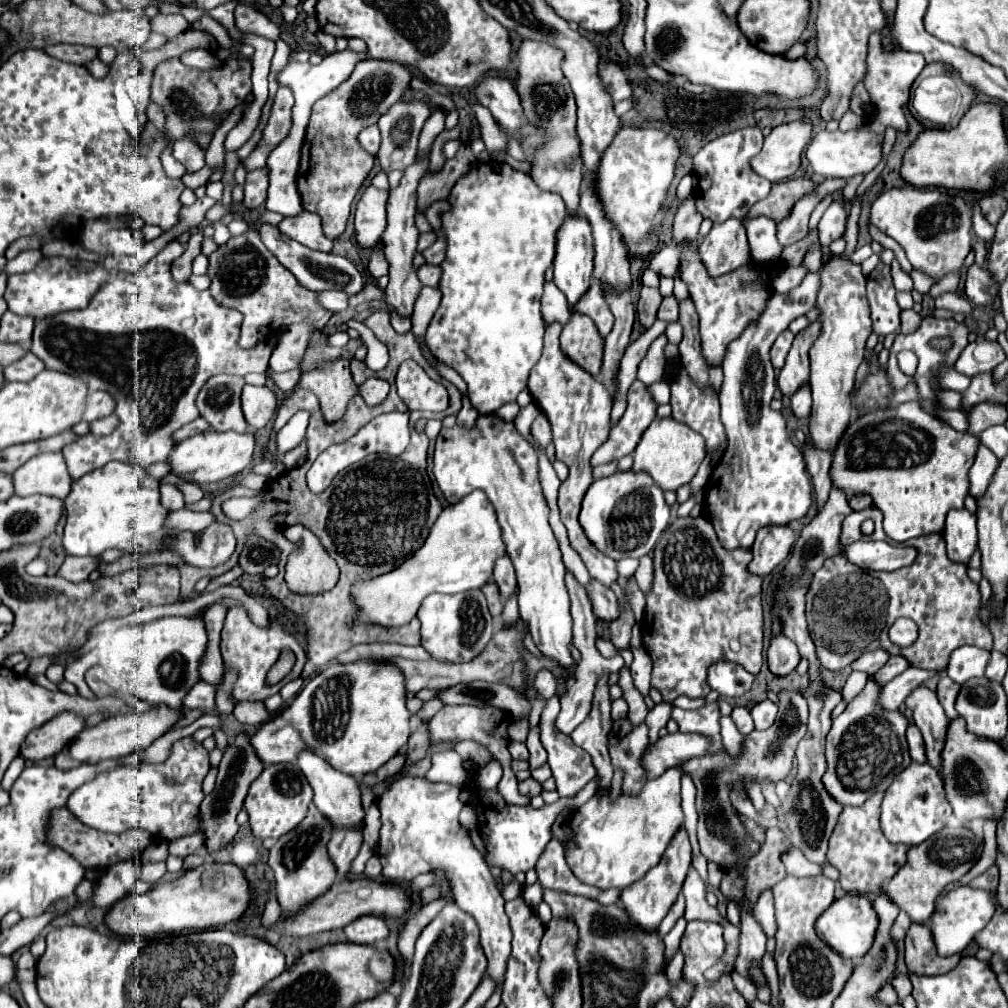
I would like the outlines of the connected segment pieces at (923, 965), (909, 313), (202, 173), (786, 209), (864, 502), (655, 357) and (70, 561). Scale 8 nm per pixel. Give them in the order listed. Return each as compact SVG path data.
M911 923L905 935L905 961L909 971L917 975L945 975L957 967L961 955L953 955L951 959L941 957L933 941L931 927Z
M905 309L901 311L901 331L903 333L909 333L909 331L915 331L921 323L921 317L919 313L915 313L913 309Z
M203 167L203 169L199 169L199 171L195 171L195 173L187 173L185 177L183 177L183 183L189 187L189 189L197 189L197 187L203 187L207 181L209 181L209 177L211 177L211 173L213 173L215 169L213 167Z
M795 177L795 179L789 179L789 181L777 183L777 185L773 185L769 197L765 197L765 201L757 203L749 211L747 219L769 217L775 223L781 223L783 219L787 219L791 215L793 205L799 199L811 195L815 189L817 189L817 183L811 181L809 177Z
M853 495L853 497L849 497L849 507L853 511L863 511L863 509L873 507L873 499L869 495Z
M659 335L659 337L651 343L651 347L649 347L649 351L647 351L647 355L645 355L645 359L639 363L637 379L639 379L641 383L651 385L651 383L655 383L655 381L667 381L667 379L669 379L669 373L667 373L669 365L667 365L667 361L665 361L665 357L663 357L665 345L667 345L667 337L665 337L665 335Z
M67 557L65 563L59 569L59 577L71 581L71 583L81 583L89 577L89 573L97 569L97 559L89 557L89 559L81 559L81 557Z

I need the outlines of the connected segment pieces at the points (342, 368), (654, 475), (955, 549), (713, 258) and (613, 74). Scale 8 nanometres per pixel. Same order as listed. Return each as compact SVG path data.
M347 357L325 361L315 369L303 373L299 379L299 387L309 389L317 395L327 423L339 421L345 415L347 403L359 391L359 387L351 379Z
M655 417L651 425L643 431L639 445L633 451L633 473L647 473L663 491L677 491L681 485L689 483L705 459L705 441L685 423L673 417Z
M953 509L947 515L943 537L947 541L947 555L953 561L965 563L977 549L975 515L967 509Z
M729 219L713 225L699 247L701 259L711 277L725 275L751 259L745 225L739 219Z
M601 61L601 63L599 63L599 77L601 77L601 83L605 85L605 89L609 91L609 95L613 97L615 103L631 97L631 87L629 87L627 77L625 77L625 73L621 71L619 65Z

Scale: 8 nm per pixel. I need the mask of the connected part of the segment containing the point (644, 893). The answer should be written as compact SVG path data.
M681 829L673 837L673 843L669 843L661 863L655 865L643 879L639 879L637 883L633 883L621 891L621 899L619 899L621 907L625 909L629 919L637 927L641 927L645 933L653 933L659 927L659 923L663 921L663 917L669 913L669 909L673 907L677 895L681 893L689 865L691 865L691 843L689 843L687 831Z

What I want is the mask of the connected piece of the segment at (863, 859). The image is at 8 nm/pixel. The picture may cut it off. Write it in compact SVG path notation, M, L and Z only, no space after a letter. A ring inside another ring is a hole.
M883 793L869 797L861 807L843 807L839 821L829 837L827 861L841 871L841 887L847 893L879 893L879 889L893 879L893 875L905 865L909 847L893 845L879 829Z

